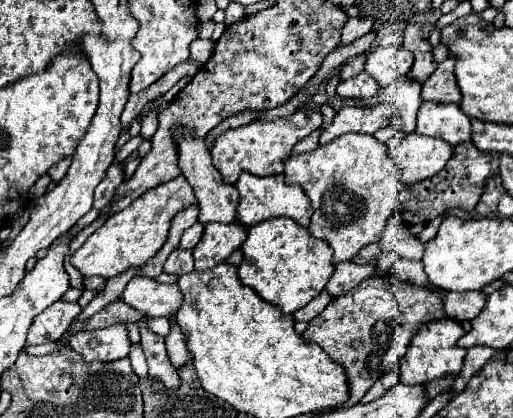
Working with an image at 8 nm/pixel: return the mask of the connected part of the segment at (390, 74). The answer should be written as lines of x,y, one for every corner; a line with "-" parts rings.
375,47
367,53
365,71
377,79
379,87
387,87
411,71
413,55
405,47

